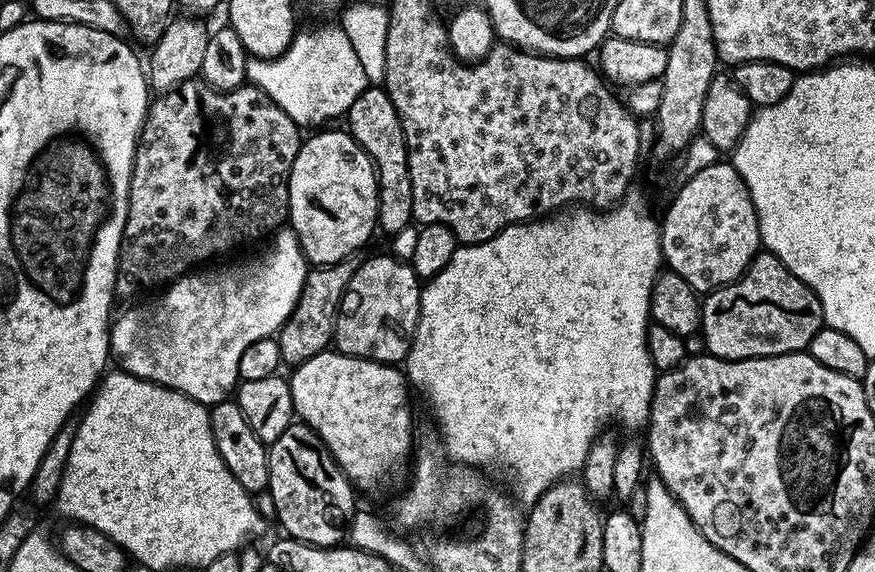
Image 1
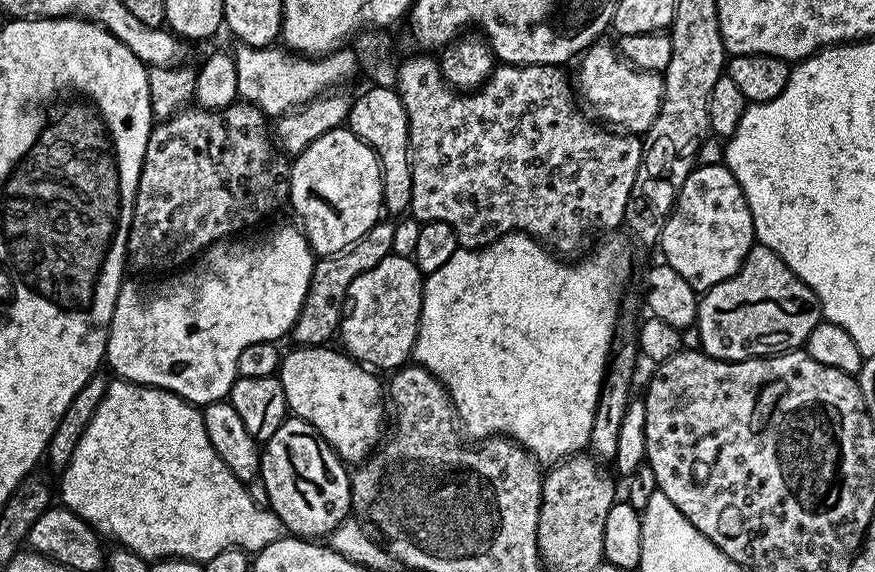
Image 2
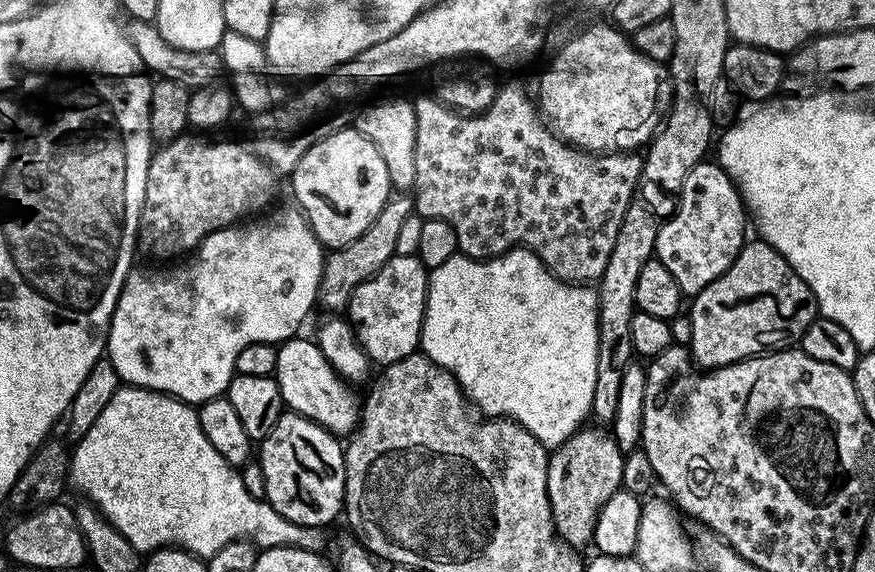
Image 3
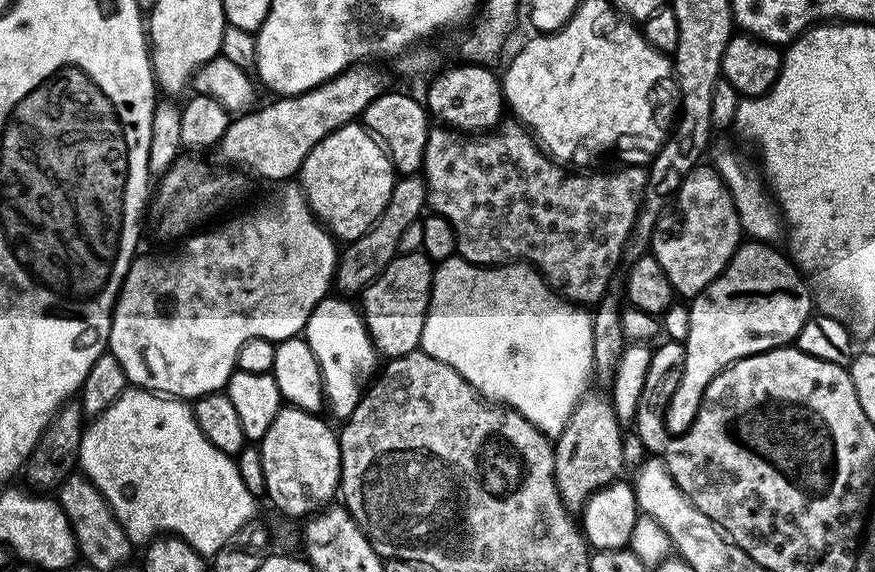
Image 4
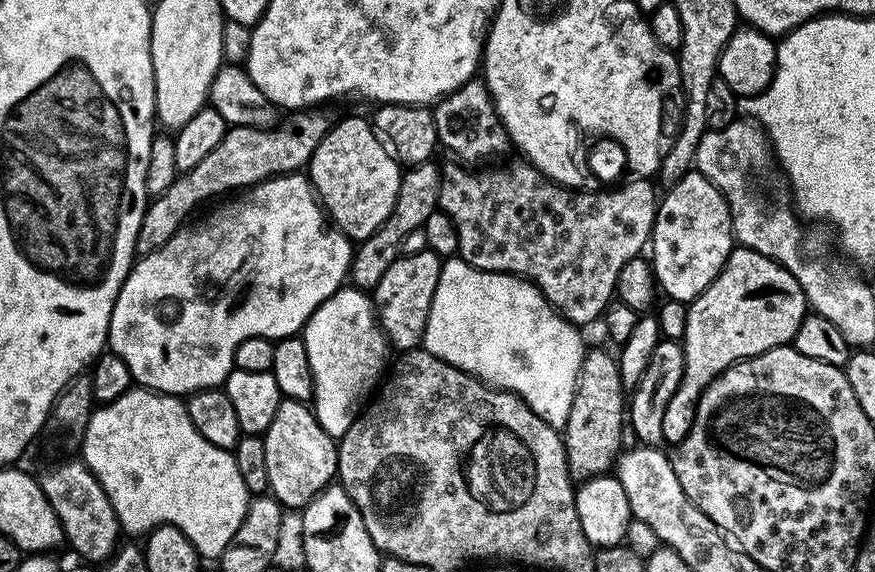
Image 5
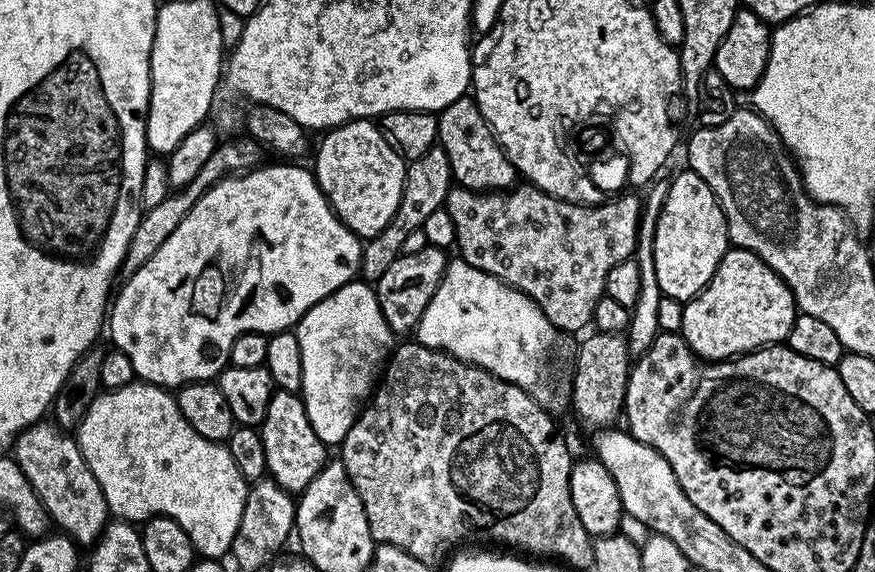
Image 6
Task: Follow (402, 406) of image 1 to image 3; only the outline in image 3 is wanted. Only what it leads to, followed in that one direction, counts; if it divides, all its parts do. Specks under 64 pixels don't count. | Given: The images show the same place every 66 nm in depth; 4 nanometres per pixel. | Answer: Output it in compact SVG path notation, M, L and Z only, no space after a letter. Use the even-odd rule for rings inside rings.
M300 339L285 340L276 349L278 362L274 375L285 405L298 415L321 424L327 432L340 438L347 437L360 422L361 401L358 396L356 400L355 394L352 393L353 385L340 379L330 362L326 362L315 339Z

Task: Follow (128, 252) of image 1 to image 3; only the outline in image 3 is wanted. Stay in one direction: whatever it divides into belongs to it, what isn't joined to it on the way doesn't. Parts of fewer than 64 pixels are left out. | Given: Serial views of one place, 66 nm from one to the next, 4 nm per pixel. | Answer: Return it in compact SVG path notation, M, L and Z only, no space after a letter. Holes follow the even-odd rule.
M185 134L161 143L153 151L152 160L148 164L146 194L140 211L136 242L139 251L153 256L156 262L172 262L177 258L187 257L195 252L211 232L231 228L245 218L263 213L263 208L276 196L277 173L247 143L239 144L236 140L207 140L204 137L207 135L192 135L196 136Z

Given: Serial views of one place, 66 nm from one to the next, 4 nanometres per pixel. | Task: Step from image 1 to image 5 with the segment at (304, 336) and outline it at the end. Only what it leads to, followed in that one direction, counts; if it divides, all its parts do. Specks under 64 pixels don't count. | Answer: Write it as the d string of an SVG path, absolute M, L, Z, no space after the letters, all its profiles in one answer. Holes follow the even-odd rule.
M435 159L417 164L407 165L403 169L400 185L398 186L398 198L394 202L394 210L370 238L359 241L352 253L352 267L350 269L350 280L355 287L361 290L375 290L378 282L382 282L382 274L394 266L394 262L401 256L400 247L406 242L406 234L410 230L423 228L426 218L438 210L440 203L440 174L441 165Z

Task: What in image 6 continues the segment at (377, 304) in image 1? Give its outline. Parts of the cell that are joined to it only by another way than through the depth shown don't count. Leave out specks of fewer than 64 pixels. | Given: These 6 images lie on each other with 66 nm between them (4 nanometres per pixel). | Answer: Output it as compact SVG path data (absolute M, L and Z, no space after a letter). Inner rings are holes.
M429 246L418 250L418 254L401 254L401 256L386 269L386 274L382 274L382 278L375 281L374 287L376 297L380 303L380 309L386 318L386 322L391 326L393 333L411 333L416 325L419 324L422 314L430 302L430 298L434 298L434 294L438 290L440 279L444 277L444 270L448 267L448 261L449 257L446 255L445 249Z

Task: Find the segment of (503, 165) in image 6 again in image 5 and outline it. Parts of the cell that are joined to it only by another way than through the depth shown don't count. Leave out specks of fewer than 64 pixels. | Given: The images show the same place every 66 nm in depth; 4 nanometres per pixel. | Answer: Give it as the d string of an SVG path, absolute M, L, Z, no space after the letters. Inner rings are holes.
M483 79L467 80L456 92L443 96L432 108L436 139L441 149L453 152L455 159L465 166L476 166L479 160L488 160L499 152L509 151L507 132L496 116L496 107Z

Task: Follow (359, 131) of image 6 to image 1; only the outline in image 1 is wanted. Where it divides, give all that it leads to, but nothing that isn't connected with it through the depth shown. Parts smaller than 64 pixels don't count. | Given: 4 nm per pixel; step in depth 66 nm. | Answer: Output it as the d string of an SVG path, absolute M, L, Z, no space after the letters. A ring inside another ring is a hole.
M320 130L301 143L288 179L288 220L309 265L347 260L377 231L378 186L371 158L347 131Z

